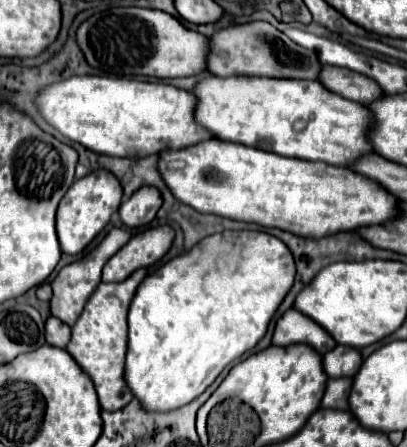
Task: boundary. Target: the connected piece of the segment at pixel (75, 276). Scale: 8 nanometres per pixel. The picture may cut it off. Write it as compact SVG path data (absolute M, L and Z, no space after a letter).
M113 228L113 230L103 238L103 242L101 242L97 248L93 248L93 250L91 250L89 254L85 254L81 260L63 266L63 268L59 270L59 274L57 274L57 276L53 278L53 282L51 282L51 286L53 286L51 314L57 316L59 320L63 320L65 324L73 326L75 320L79 318L79 314L83 312L85 302L89 300L89 296L93 294L93 290L99 286L99 282L101 282L101 270L103 270L105 262L107 262L119 248L123 248L123 246L129 242L129 238L131 238L131 232L127 232L127 230L123 230L123 228Z

